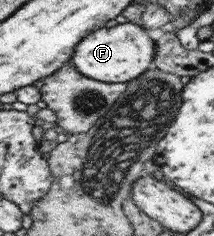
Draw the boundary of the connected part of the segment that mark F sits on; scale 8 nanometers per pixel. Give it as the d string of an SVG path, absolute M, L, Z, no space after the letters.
M129 21L113 27L100 27L77 42L73 61L77 71L85 78L100 83L127 83L152 68L155 43L149 39L143 27Z

